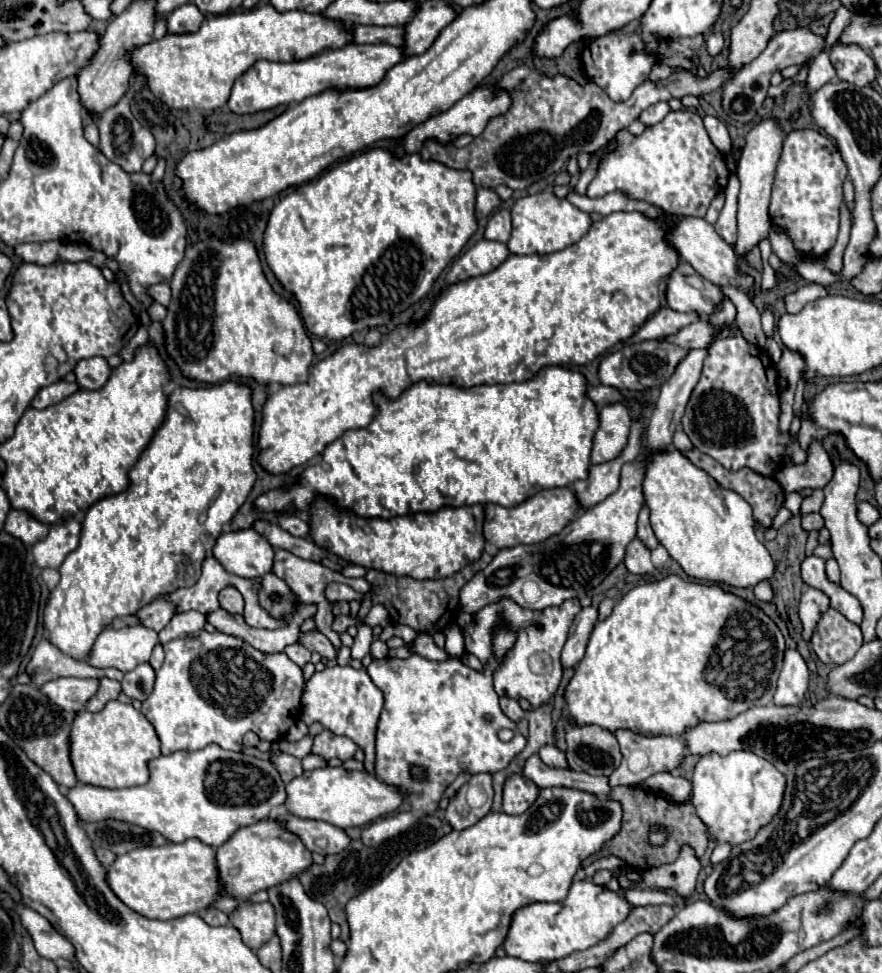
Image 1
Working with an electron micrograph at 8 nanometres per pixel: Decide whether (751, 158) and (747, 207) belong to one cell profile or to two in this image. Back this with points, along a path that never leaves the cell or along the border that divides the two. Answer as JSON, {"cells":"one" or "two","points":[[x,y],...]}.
{"cells":"one","points":[[752,201]]}

